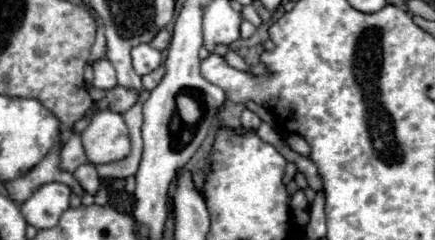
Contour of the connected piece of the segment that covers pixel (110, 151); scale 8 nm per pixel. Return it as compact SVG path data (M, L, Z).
M115 111L97 113L89 127L81 133L87 159L95 165L121 161L131 151L129 129L123 117Z

